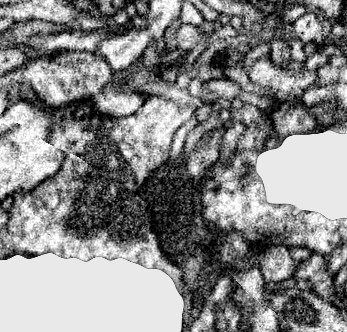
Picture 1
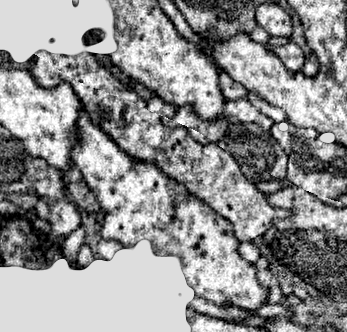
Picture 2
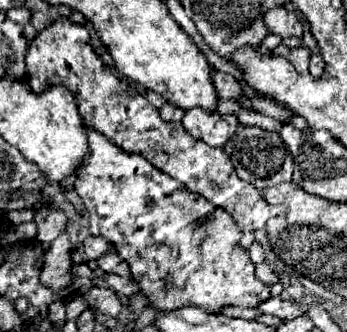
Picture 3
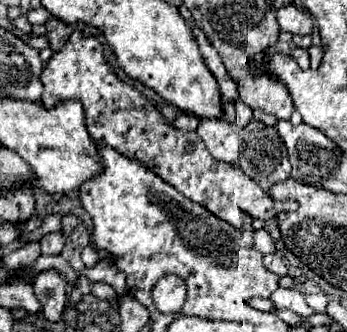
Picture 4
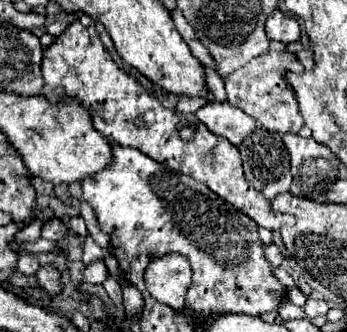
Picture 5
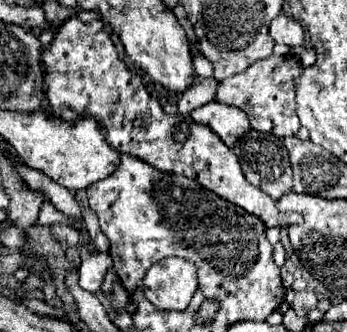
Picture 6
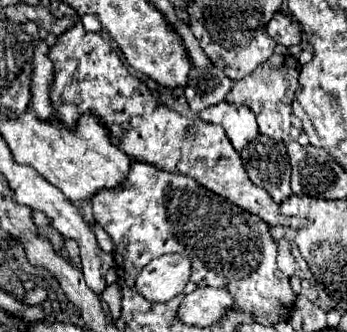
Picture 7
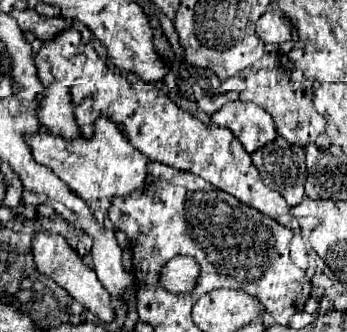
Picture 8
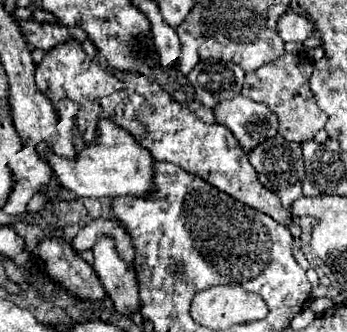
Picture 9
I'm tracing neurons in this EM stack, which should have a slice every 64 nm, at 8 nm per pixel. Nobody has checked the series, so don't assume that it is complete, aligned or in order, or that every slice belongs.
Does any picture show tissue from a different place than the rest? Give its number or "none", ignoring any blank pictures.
1

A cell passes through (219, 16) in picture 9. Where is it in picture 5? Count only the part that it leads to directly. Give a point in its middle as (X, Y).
(228, 6)

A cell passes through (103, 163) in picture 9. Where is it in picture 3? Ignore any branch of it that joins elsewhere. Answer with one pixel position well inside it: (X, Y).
(47, 130)

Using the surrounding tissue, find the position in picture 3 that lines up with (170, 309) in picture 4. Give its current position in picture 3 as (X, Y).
(168, 299)

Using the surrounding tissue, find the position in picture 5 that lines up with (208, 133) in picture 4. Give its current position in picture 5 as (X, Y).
(205, 115)

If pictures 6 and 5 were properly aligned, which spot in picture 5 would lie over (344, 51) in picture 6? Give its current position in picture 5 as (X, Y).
(341, 47)

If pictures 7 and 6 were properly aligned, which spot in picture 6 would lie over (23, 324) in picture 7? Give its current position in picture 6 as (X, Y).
(6, 318)

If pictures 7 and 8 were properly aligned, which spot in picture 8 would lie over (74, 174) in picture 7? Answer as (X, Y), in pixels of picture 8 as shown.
(88, 172)

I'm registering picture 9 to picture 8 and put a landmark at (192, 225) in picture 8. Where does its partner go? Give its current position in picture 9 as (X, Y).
(186, 219)

